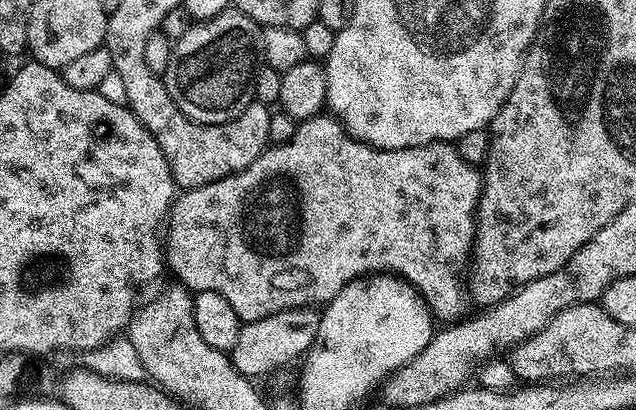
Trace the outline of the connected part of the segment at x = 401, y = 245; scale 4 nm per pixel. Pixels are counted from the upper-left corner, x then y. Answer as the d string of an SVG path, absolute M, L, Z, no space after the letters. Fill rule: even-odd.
M315 116L309 120L303 121L299 125L298 131L293 134L290 139L286 142L279 142L277 144L270 144L266 147L263 153L258 159L252 161L252 164L238 174L232 174L227 176L227 178L217 179L214 182L203 182L202 187L204 187L204 192L200 196L204 198L212 198L216 200L218 204L220 202L230 202L232 206L230 208L238 208L238 218L234 218L234 222L168 222L168 229L164 234L164 262L170 270L175 274L177 281L181 283L183 287L191 292L216 292L220 296L224 296L224 300L228 300L228 304L232 304L232 308L236 311L236 316L243 322L243 324L251 322L252 320L264 320L266 316L276 316L277 313L284 312L285 310L301 310L303 308L322 308L325 307L327 302L331 302L337 293L340 292L342 288L350 281L354 281L357 278L364 278L371 275L377 274L391 274L402 278L403 281L415 287L418 290L418 294L426 302L427 308L430 313L434 315L435 319L442 324L453 324L463 317L467 313L466 310L466 278L468 282L468 271L472 266L472 255L476 250L476 235L478 232L478 201L482 199L482 174L480 173L479 167L473 166L465 162L458 154L457 149L453 145L447 144L445 142L433 142L432 144L424 144L423 146L417 146L416 148L400 148L399 150L381 150L379 147L372 147L367 143L356 140L351 137L349 131L347 131L338 118L334 116ZM322 212L362 212L362 238L344 238L340 234L336 234L338 230L326 230L322 228Z

